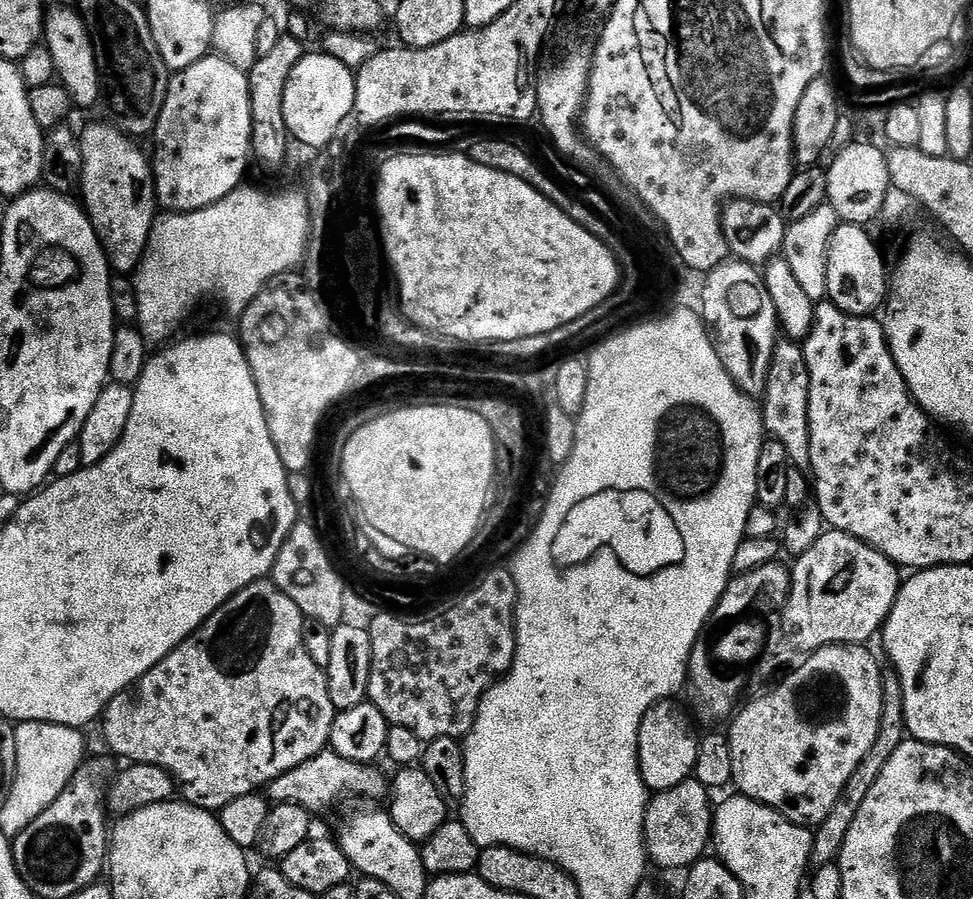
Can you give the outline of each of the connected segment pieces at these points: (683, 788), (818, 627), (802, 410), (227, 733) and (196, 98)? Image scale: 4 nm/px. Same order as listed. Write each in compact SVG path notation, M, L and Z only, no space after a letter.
M689 778L681 782L680 785L664 792L656 792L648 801L648 813L644 819L644 843L647 855L656 864L661 864L664 868L681 868L687 870L693 864L697 864L709 851L710 841L714 836L714 800L711 800L710 789L702 786L694 778Z
M826 530L810 550L799 553L795 560L796 565L790 568L792 590L788 593L788 603L782 609L782 636L792 636L792 644L796 644L796 648L811 648L818 652L821 648L833 646L864 646L875 632L877 635L883 629L884 621L892 613L896 596L900 593L902 572L878 549L848 532Z
M787 338L781 339L772 356L772 365L768 375L768 385L762 397L762 415L764 417L764 431L769 437L782 446L786 446L786 454L793 465L807 469L810 465L810 426L808 425L808 411L810 410L810 374L804 361L804 349L799 343Z
M271 579L255 580L254 583L246 585L242 590L238 590L226 603L218 610L214 610L214 614L209 616L208 620L197 632L187 636L180 645L174 649L166 658L162 658L162 662L158 662L158 666L154 666L142 679L137 680L135 684L131 684L129 688L124 688L112 701L108 703L104 709L102 717L102 725L104 724L104 740L117 752L120 756L125 756L125 761L135 762L137 764L157 764L162 766L172 779L178 782L178 792L181 797L189 804L197 804L199 808L207 808L209 810L222 810L230 802L234 802L234 798L242 798L246 794L263 789L265 786L277 780L282 774L286 774L290 770L294 770L298 766L302 766L302 762L313 760L317 754L325 751L329 747L332 738L332 727L334 726L334 718L338 709L334 706L334 702L330 698L330 690L328 689L328 677L325 669L318 666L318 662L314 662L314 658L310 658L310 654L306 654L306 642L304 641L304 621L306 617L298 610L298 606L292 599L282 591Z
M219 54L201 55L171 77L168 91L156 116L156 157L151 157L152 178L156 182L156 198L165 209L193 212L226 198L241 187L248 159L254 156L252 134L252 90L250 76L241 65Z

